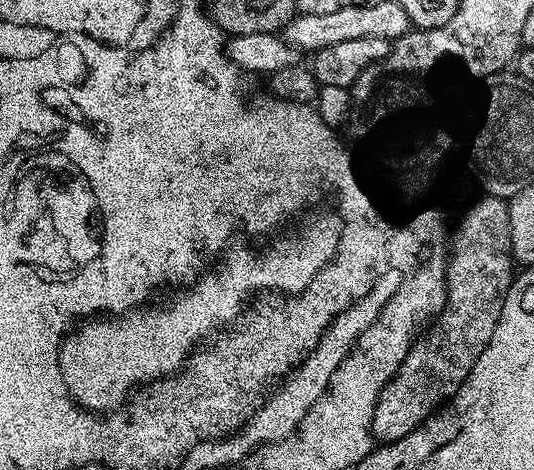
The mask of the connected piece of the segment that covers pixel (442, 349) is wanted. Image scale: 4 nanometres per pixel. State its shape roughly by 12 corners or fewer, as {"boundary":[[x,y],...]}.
{"boundary":[[509,202],[451,238],[445,306],[375,404],[378,443],[448,403],[515,277]]}

